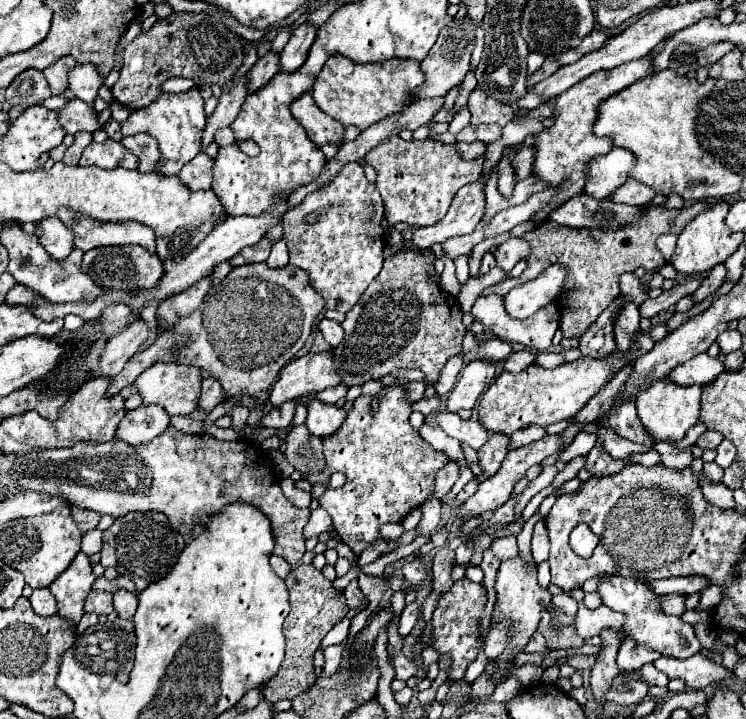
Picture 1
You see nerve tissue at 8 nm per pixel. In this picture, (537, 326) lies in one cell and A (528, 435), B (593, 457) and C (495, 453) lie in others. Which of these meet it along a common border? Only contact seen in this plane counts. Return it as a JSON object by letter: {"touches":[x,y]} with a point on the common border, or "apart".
{"A":"apart","B":"apart","C":"apart"}

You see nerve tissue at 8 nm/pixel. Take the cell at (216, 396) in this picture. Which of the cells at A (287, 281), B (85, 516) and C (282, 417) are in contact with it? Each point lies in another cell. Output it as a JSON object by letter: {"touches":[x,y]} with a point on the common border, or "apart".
{"A":{"touches":[220,383]},"B":"apart","C":"apart"}

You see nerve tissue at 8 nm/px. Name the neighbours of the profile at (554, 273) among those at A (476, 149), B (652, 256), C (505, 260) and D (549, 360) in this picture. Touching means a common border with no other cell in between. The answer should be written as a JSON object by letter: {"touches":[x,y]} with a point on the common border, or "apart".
{"A":"apart","B":{"touches":[540,273]},"C":"apart","D":"apart"}

